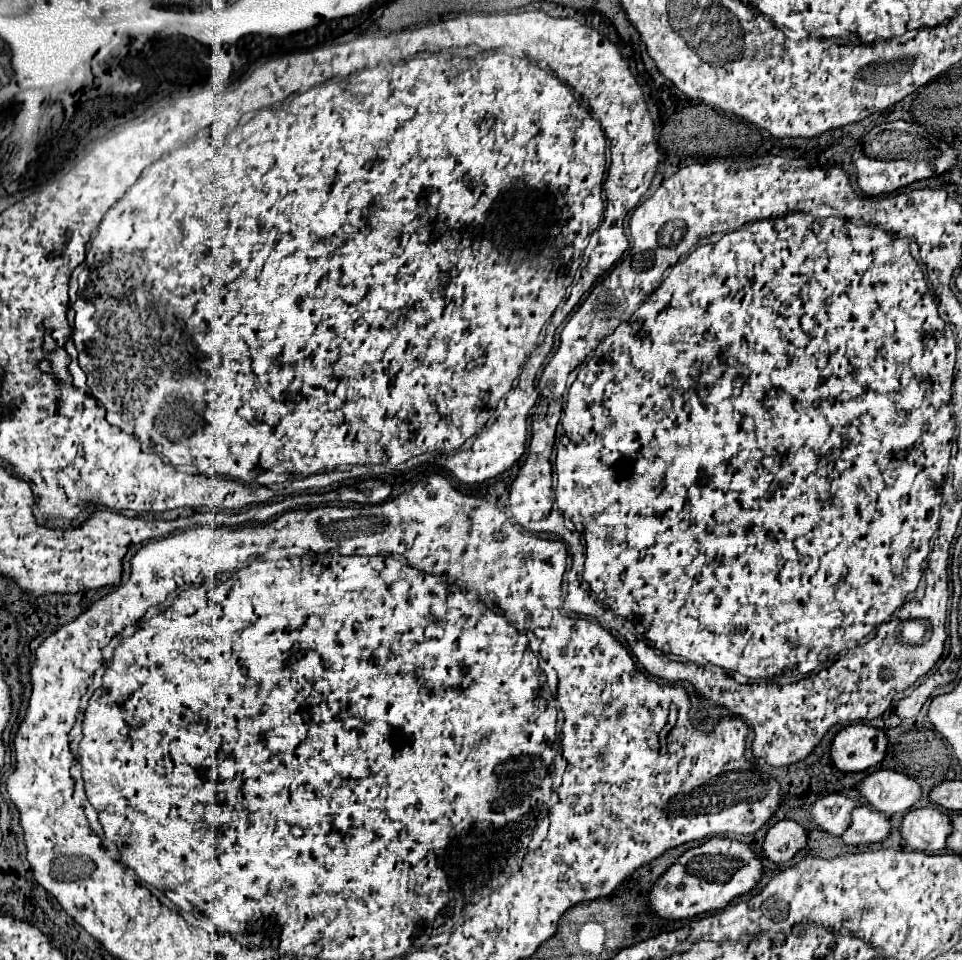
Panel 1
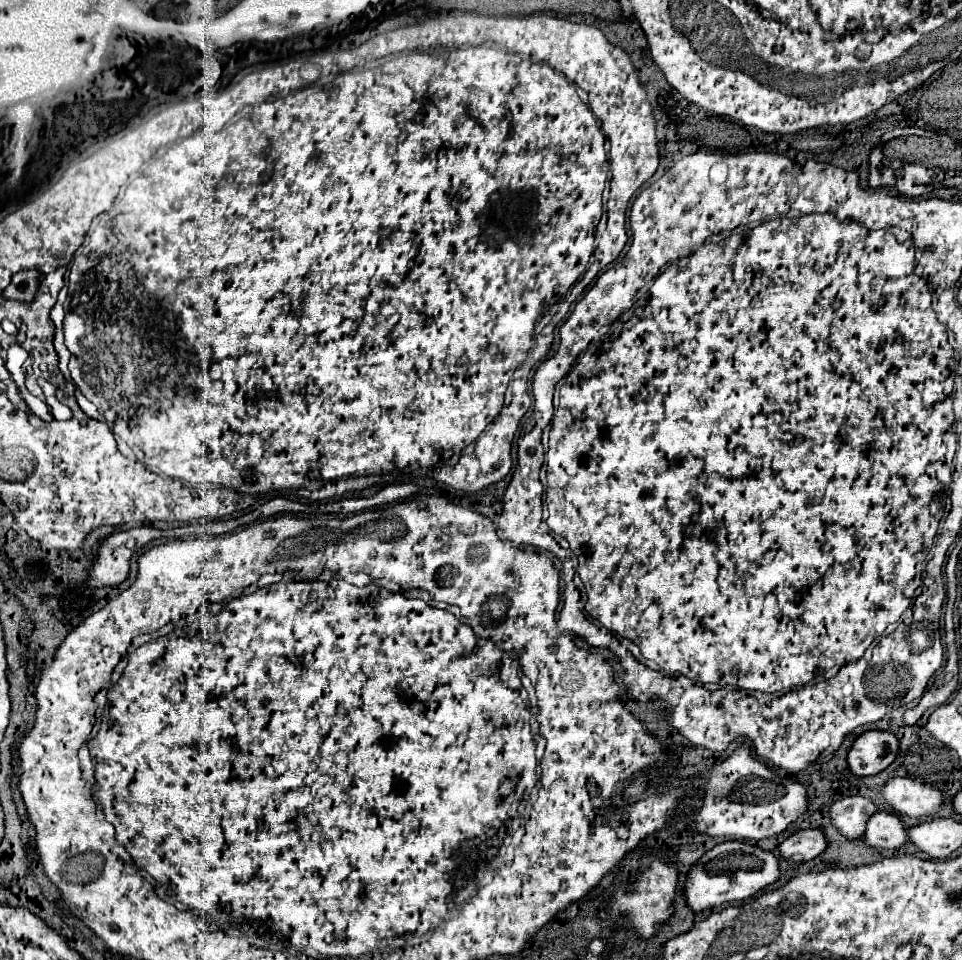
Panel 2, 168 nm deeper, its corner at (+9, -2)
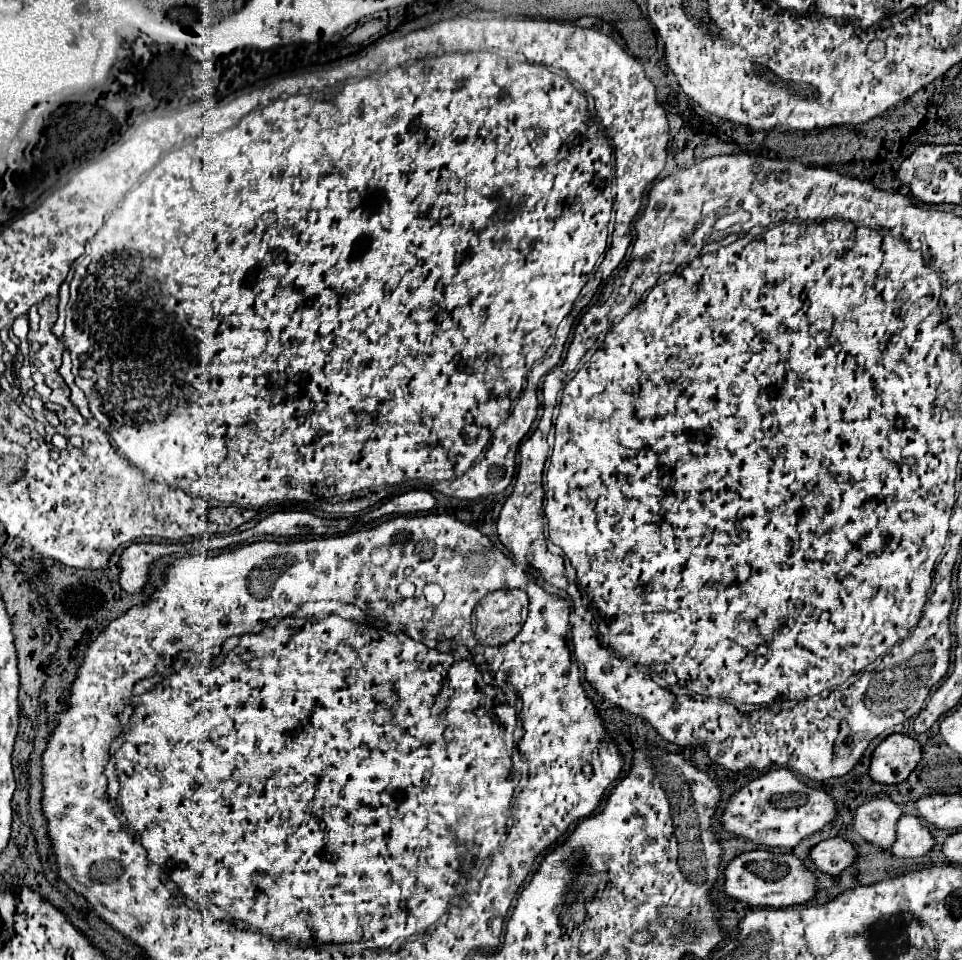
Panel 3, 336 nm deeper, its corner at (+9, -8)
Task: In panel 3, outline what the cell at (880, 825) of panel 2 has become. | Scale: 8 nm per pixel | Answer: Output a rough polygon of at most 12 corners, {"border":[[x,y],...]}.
{"border":[[908,814],[898,820],[894,856],[918,858],[934,846],[924,820]]}

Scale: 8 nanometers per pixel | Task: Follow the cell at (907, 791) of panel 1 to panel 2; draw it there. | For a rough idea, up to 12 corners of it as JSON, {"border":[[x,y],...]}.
{"border":[[890,778],[880,794],[894,814],[938,812],[940,790],[912,778]]}

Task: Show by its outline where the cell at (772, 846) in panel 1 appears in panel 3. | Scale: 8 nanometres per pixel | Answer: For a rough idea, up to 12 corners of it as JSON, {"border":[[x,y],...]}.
{"border":[[844,838],[820,842],[810,852],[826,874],[840,874],[858,858],[854,842]]}

